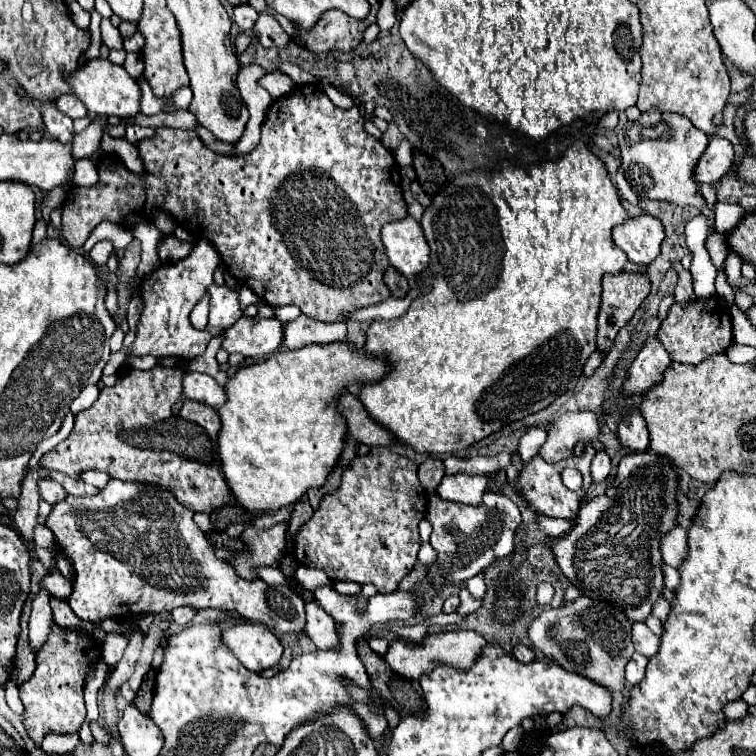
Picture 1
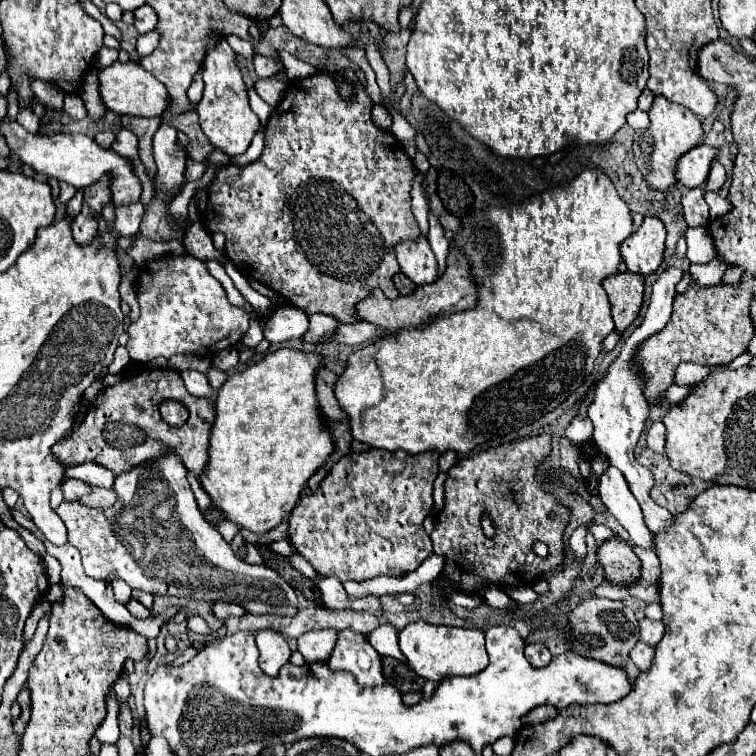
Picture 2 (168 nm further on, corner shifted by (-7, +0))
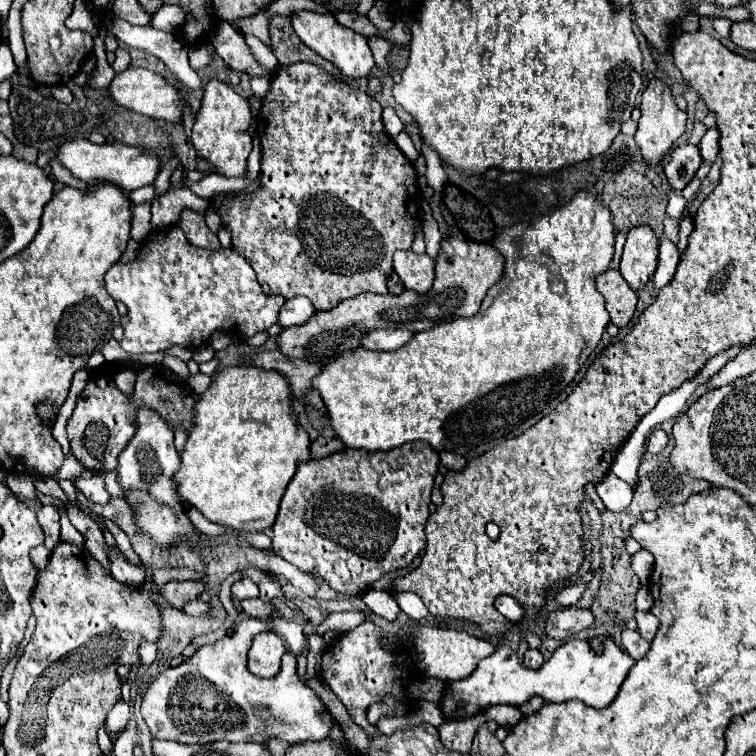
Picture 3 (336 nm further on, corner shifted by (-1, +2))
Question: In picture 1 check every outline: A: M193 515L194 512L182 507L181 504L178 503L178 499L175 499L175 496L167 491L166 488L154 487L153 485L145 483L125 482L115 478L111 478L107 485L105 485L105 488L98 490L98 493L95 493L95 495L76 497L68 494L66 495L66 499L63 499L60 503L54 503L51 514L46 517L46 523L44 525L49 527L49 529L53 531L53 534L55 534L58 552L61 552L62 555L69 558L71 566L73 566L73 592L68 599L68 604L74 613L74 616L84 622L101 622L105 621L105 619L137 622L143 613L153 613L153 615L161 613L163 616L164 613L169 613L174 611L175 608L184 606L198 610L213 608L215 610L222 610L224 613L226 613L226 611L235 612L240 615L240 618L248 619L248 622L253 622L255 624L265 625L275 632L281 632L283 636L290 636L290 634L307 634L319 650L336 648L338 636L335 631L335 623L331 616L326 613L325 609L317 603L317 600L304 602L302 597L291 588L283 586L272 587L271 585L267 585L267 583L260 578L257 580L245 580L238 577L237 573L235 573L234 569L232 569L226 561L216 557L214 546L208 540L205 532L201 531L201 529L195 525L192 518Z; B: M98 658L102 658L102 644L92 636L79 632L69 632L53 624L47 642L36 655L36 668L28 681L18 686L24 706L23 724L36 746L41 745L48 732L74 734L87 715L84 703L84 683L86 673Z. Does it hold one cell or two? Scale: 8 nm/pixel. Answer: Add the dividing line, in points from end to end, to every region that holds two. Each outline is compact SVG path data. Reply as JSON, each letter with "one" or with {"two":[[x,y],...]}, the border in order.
{"A":{"two":[[306,602],[304,604],[305,633]]},"B":"one"}

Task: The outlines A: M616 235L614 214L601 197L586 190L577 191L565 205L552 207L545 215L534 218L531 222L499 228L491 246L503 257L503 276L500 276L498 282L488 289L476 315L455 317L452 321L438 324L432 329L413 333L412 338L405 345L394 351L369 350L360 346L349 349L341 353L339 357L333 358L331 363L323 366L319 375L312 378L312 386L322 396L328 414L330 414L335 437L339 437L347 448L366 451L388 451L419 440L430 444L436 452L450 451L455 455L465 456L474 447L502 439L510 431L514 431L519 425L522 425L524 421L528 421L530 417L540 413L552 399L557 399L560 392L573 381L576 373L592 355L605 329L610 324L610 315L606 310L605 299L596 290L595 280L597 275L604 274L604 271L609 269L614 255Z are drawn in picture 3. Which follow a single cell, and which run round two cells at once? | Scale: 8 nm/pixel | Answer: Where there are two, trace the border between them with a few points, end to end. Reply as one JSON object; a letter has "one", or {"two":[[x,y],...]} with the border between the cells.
{"A":"one"}

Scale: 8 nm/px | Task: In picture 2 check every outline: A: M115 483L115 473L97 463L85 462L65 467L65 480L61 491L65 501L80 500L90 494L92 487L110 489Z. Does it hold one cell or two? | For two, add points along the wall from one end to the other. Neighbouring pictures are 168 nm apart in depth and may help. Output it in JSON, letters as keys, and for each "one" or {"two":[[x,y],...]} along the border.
{"A":{"two":[[65,478],[75,477],[88,482],[92,486]]}}

